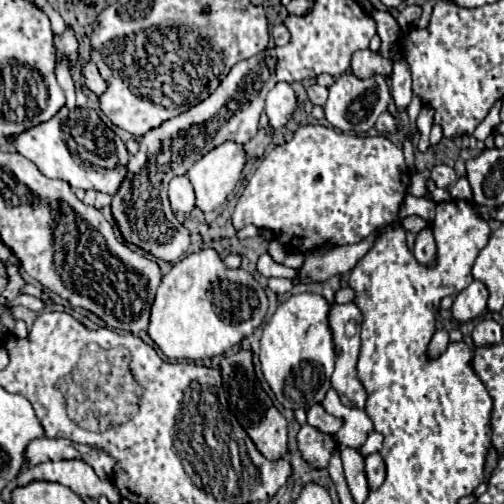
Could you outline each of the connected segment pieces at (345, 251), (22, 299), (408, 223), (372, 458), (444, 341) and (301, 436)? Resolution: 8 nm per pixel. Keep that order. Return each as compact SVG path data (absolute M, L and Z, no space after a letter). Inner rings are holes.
M380 230L372 232L368 238L364 238L360 244L352 244L352 246L334 246L330 252L326 254L310 254L306 256L304 266L300 268L300 278L296 278L294 282L324 282L328 278L332 278L334 274L342 274L342 272L350 272L366 254L368 250L374 246L374 240L378 238Z
M26 294L18 296L18 298L16 298L14 302L10 302L8 306L14 306L14 304L22 304L22 306L26 306L26 308L34 310L34 312L42 312L42 310L44 310L44 302L42 302L42 300L34 298L34 296L26 296Z
M410 216L410 218L406 218L406 220L402 222L402 226L404 226L406 232L418 234L418 232L422 232L424 228L428 228L428 222L422 220L422 218L418 218L418 216Z
M378 452L366 456L366 478L368 478L370 490L380 488L386 478L386 466L384 466L384 460Z
M438 330L438 332L434 334L430 346L428 346L428 356L430 356L430 358L440 356L440 354L446 350L448 342L450 342L450 340L448 340L448 332L446 332L446 330Z
M304 424L298 432L298 448L304 456L304 460L316 468L326 468L330 454L332 454L332 446L330 446L330 436L318 432L316 428Z

